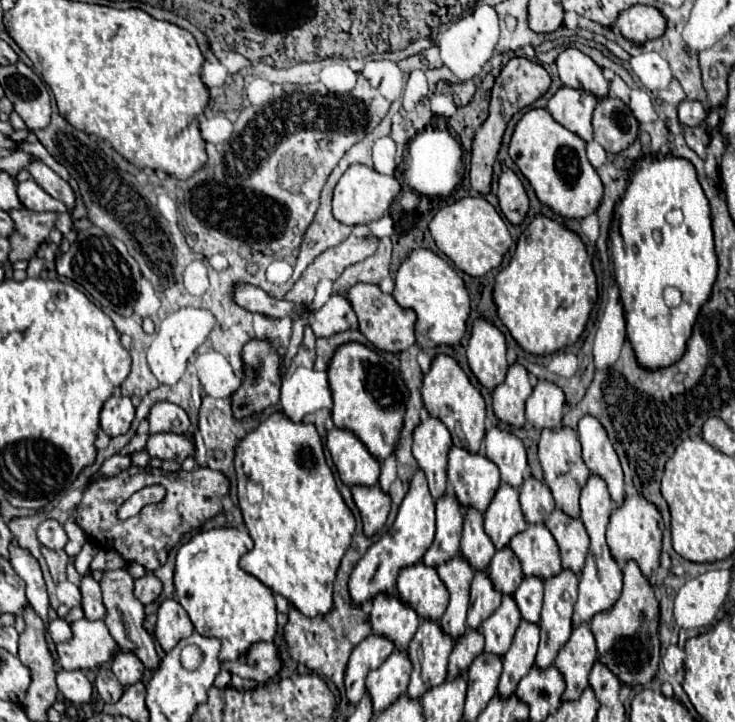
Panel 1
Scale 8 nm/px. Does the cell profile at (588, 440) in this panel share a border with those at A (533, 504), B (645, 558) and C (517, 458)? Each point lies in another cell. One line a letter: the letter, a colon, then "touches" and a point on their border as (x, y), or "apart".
A: apart
B: touches (622, 503)
C: apart

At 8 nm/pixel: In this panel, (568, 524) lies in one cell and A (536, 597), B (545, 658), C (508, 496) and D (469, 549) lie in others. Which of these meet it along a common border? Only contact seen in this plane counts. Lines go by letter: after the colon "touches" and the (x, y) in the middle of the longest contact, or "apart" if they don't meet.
A: apart
B: touches (571, 571)
C: apart
D: apart

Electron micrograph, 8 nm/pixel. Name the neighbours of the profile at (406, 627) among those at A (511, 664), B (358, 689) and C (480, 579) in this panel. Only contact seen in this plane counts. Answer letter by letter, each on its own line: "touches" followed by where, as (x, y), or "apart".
A: apart
B: touches (385, 638)
C: apart

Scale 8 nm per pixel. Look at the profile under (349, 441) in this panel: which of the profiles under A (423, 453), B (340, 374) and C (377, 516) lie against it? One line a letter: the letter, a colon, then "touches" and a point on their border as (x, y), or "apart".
A: apart
B: touches (358, 440)
C: touches (364, 485)

